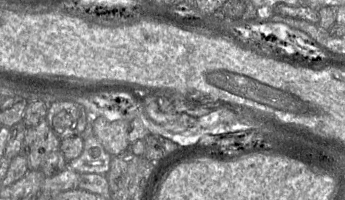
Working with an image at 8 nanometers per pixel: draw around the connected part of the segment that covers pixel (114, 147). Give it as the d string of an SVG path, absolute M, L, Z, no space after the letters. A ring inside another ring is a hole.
M103 116L92 117L93 134L111 156L117 156L129 149L129 122L109 121Z

